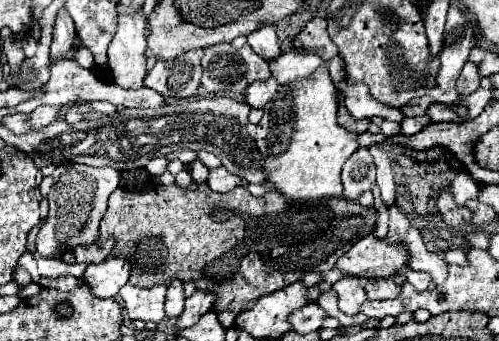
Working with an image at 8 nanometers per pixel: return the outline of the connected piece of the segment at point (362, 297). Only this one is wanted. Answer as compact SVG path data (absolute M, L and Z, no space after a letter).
M344 277L334 283L334 291L338 293L338 309L346 315L356 315L360 305L366 301L366 293L358 277Z

